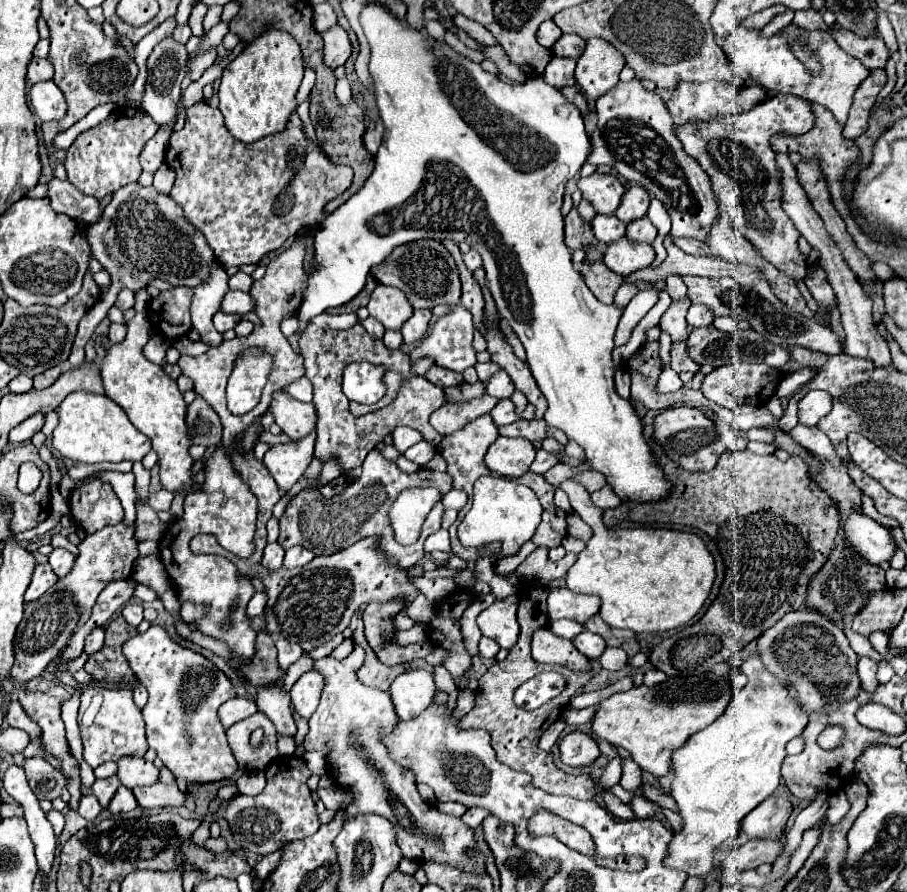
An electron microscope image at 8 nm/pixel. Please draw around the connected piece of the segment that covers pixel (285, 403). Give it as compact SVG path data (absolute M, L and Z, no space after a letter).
M275 392L271 414L291 440L303 440L307 434L315 432L317 410L313 402L303 404L299 400L293 400L291 396L283 396L283 392Z

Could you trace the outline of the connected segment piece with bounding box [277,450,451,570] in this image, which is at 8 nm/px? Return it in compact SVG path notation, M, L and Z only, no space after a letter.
M373 450L369 452L369 456L365 458L365 468L359 480L351 482L341 494L325 500L321 498L321 494L317 490L307 490L307 492L299 492L291 504L287 506L285 514L279 520L279 544L289 550L293 546L303 546L309 548L313 554L333 554L337 550L349 548L351 544L355 544L361 538L367 536L377 536L379 538L379 550L383 550L387 554L387 558L395 560L395 564L399 568L411 568L413 564L417 564L423 558L423 542L429 534L435 534L441 528L441 518L443 518L443 504L439 502L427 516L423 528L421 528L421 536L415 544L411 546L401 546L393 540L393 532L389 528L389 522L385 520L385 512L389 510L389 504L393 502L393 498L397 496L397 492L405 490L405 488L413 488L413 486L435 486L441 490L441 494L451 490L451 480L445 472L433 472L433 470L417 470L413 474L407 474L403 470L399 470L399 466L391 460L387 460L383 456L381 450Z

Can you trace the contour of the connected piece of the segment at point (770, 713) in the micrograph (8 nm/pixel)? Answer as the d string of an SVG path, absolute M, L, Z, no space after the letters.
M751 654L743 660L741 670L747 676L745 688L737 692L729 708L721 718L717 718L709 728L703 728L701 732L693 734L685 746L681 746L677 752L673 752L673 784L671 784L671 796L675 798L679 806L679 814L683 818L683 830L675 832L669 846L667 856L663 864L667 868L689 872L689 876L707 876L715 864L717 864L717 852L719 858L735 846L735 838L741 828L741 820L759 806L765 798L769 798L781 780L781 762L787 756L785 744L799 736L807 724L807 714L799 708L797 700L791 700L785 690L785 682L771 676L761 658L757 654Z

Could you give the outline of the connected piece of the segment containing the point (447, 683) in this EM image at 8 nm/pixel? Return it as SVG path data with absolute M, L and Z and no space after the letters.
M438 665L434 668L434 681L437 689L446 691L449 694L447 706L449 710L453 710L456 707L456 699L459 691L450 673L443 665Z

